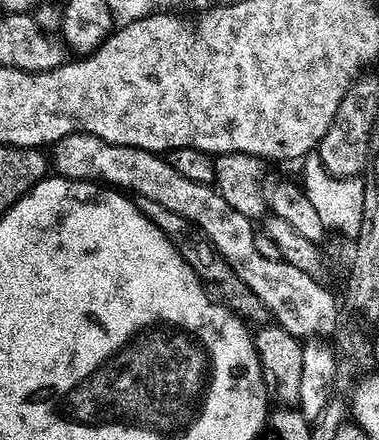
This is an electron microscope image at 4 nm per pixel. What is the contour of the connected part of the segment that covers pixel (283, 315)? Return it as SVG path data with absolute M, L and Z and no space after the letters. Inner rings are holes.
M77 132L54 143L52 168L57 175L69 180L101 182L135 197L152 198L152 202L160 202L164 210L172 210L172 214L188 218L188 222L195 224L203 237L226 258L232 270L240 274L244 284L264 302L277 327L288 330L288 334L299 338L330 338L337 333L340 304L337 299L334 301L328 289L322 288L326 286L282 259L264 258L264 254L256 250L256 228L252 220L234 210L214 186L184 178L184 174L177 172L165 155L132 146L116 146L104 142L104 138Z

